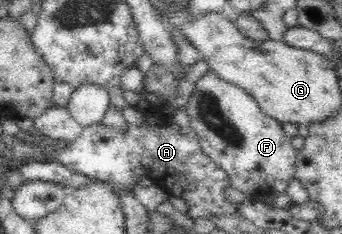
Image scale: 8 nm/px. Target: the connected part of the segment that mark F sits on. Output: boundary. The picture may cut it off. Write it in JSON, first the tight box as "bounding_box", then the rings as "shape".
{"bounding_box":[185,69,297,197],"shape":[[[210,69],[197,81],[196,87],[185,105],[185,110],[202,151],[213,162],[217,162],[217,166],[225,170],[225,174],[229,176],[229,185],[250,197],[276,196],[286,191],[296,171],[297,155],[293,149],[292,138],[283,132],[283,125],[280,122],[261,112],[259,104],[245,90],[241,90],[235,84],[225,82]]]}

